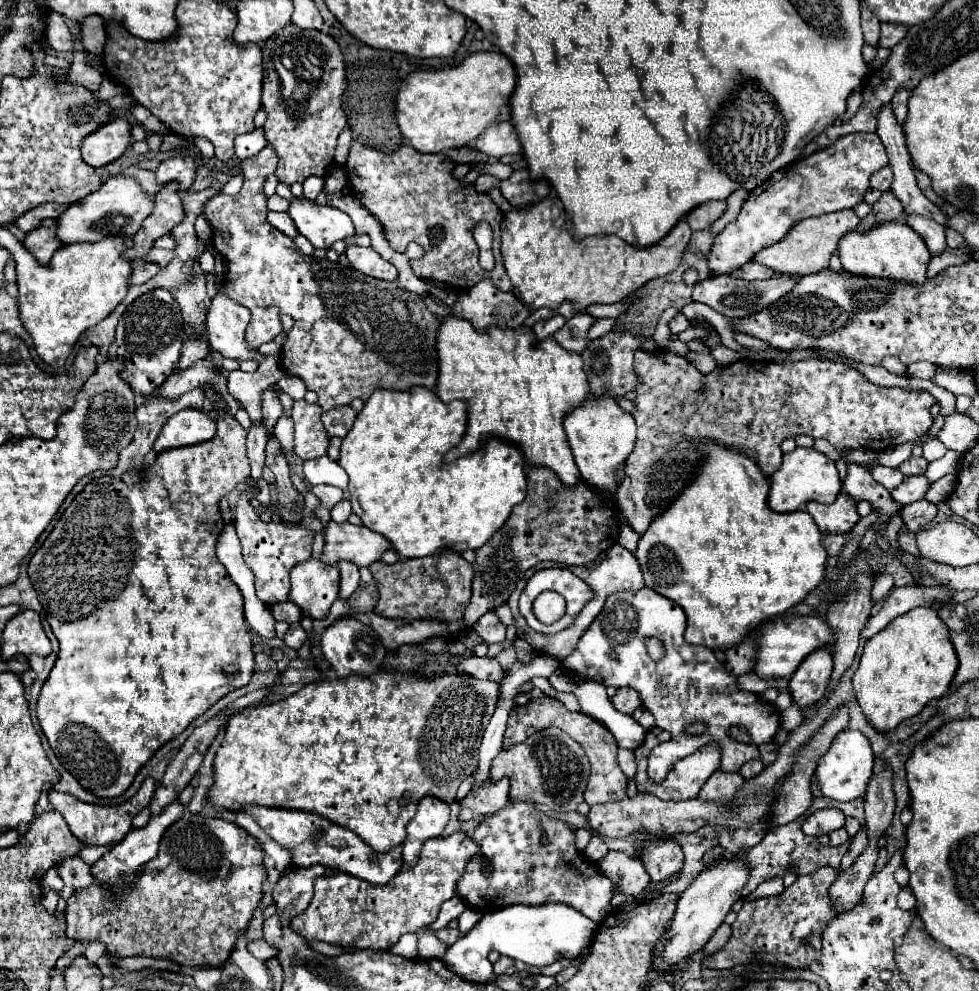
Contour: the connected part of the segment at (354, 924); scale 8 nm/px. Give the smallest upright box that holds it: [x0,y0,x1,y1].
[290,832,478,950]

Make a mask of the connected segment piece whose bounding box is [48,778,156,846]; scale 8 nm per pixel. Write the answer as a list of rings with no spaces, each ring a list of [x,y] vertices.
[[[148,778],[140,786],[138,794],[132,800],[128,800],[126,804],[122,804],[122,806],[96,806],[96,804],[86,804],[86,802],[76,800],[70,794],[62,794],[62,792],[56,792],[56,790],[50,790],[48,798],[50,798],[50,804],[64,816],[70,832],[80,842],[84,842],[88,846],[106,846],[106,844],[112,844],[112,842],[120,842],[132,830],[132,818],[136,814],[140,814],[150,804],[154,790],[156,790],[156,784],[154,784],[154,780]]]

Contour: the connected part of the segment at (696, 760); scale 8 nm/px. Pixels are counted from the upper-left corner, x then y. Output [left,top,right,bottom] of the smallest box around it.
[634,742,720,802]

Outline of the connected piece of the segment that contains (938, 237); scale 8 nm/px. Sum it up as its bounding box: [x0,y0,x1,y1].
[904,218,948,256]

